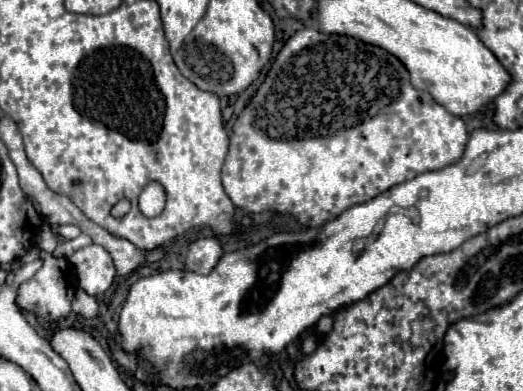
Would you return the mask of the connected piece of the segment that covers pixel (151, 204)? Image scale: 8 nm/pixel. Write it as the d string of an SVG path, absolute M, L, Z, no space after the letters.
M150 182L150 184L142 190L138 206L140 206L140 212L142 212L144 216L148 216L148 218L158 216L158 214L164 210L164 206L166 206L166 190L162 188L162 184Z

